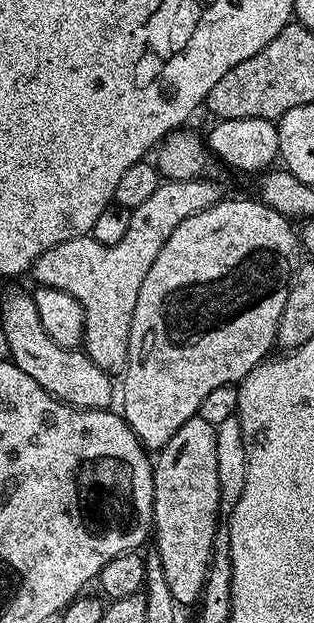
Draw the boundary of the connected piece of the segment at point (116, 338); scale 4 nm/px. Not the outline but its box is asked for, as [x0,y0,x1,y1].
[33,179,221,374]

